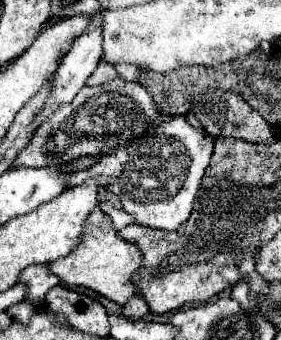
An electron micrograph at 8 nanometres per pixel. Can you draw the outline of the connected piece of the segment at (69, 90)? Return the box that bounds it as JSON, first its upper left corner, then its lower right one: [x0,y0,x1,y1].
[31,19,103,131]

